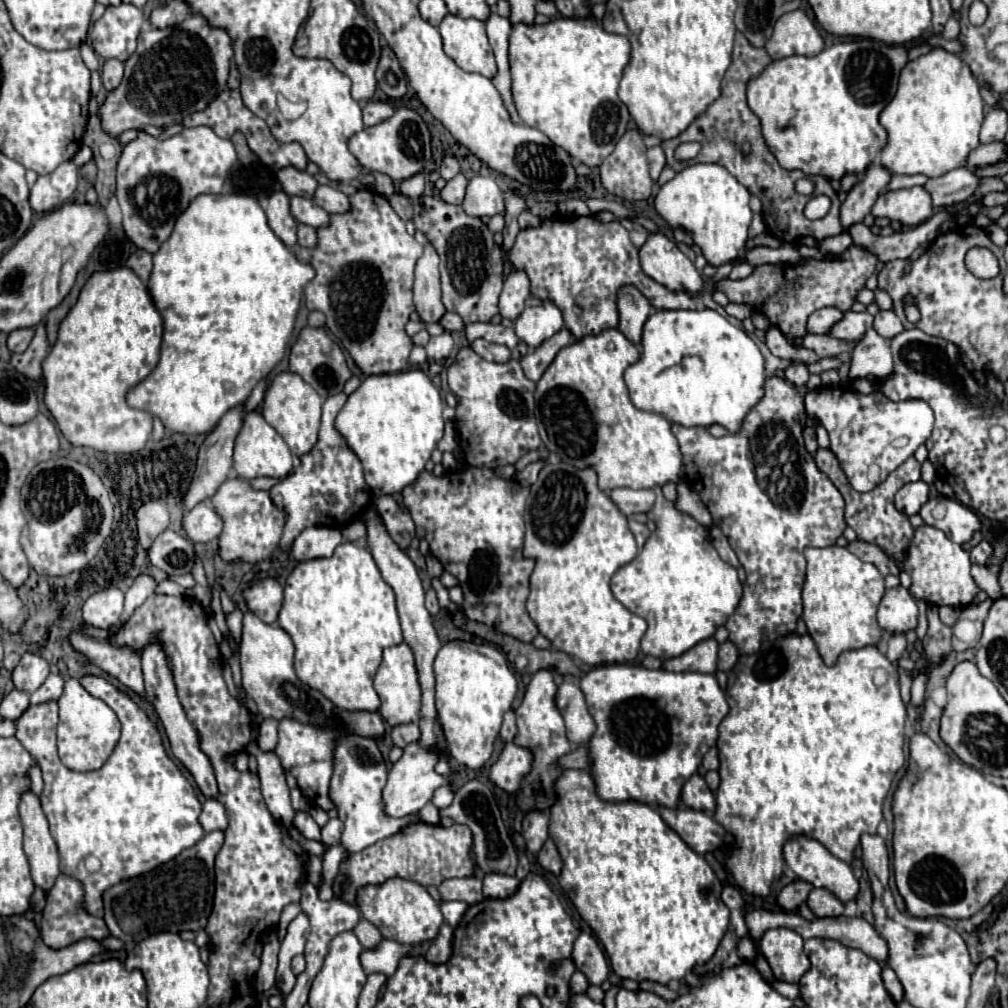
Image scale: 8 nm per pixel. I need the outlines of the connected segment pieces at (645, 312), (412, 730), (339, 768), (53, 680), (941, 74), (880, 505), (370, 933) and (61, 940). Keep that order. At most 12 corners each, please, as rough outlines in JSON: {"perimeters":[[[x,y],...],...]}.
{"perimeters":[[[636,287],[618,291],[618,329],[640,345],[652,313]],[[418,723],[396,725],[392,743],[404,749],[420,739]],[[340,735],[330,799],[342,845],[362,851],[418,815],[382,811],[386,763],[374,739]],[[52,675],[30,693],[30,703],[58,701],[64,675]],[[906,63],[880,113],[890,175],[938,177],[980,147],[970,67]],[[828,449],[818,469],[842,493],[846,523],[860,541],[902,561],[914,535],[894,495],[920,479],[906,459],[884,483],[858,493]],[[366,919],[354,927],[364,949],[376,949],[382,933]],[[60,875],[42,911],[40,935],[50,949],[86,937],[110,937],[104,919],[88,915],[82,885]]]}

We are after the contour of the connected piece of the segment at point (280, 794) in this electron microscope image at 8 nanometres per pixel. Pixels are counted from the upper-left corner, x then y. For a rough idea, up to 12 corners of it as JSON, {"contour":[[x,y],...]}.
{"contour":[[251,740],[246,752],[258,759],[266,807],[280,825],[292,827],[280,759]]}

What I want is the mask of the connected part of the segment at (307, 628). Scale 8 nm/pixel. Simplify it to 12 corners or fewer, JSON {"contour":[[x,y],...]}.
{"contour":[[344,541],[296,565],[278,625],[338,709],[378,711],[394,591]]}

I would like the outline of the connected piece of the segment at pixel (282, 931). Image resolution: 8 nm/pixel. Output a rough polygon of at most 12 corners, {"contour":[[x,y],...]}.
{"contour":[[299,903],[284,908],[278,924],[282,942],[289,923],[301,912]]}

